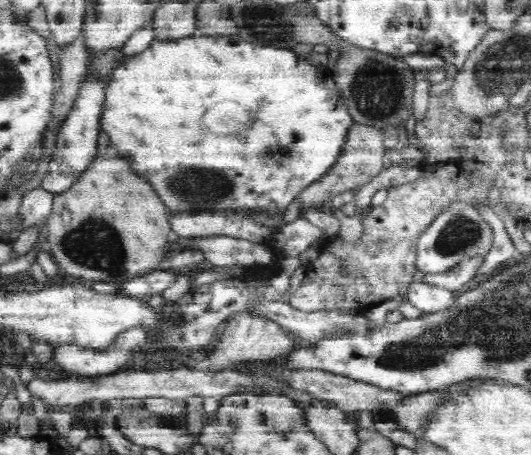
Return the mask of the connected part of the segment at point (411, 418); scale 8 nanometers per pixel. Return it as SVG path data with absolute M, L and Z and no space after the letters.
M434 391L404 398L404 403L396 411L401 429L411 432L418 439L420 435L419 427L423 423L423 419L431 411L431 407L435 401L442 395L443 391Z

